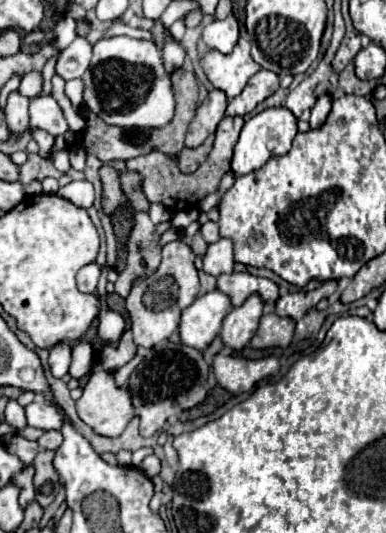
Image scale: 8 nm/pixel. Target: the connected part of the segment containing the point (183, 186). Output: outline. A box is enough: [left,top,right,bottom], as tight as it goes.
[126,117,244,211]

